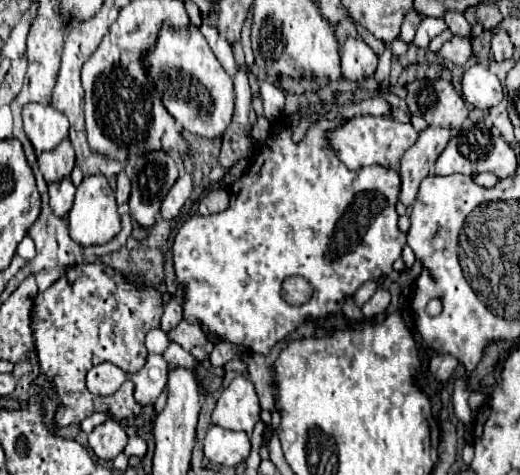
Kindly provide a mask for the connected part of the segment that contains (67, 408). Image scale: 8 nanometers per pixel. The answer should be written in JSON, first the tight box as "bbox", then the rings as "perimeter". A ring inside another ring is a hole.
{"bbox":[33,263,163,427],"perimeter":[[[85,263],[67,269],[67,273],[55,281],[45,293],[39,293],[33,305],[33,337],[35,337],[35,351],[41,363],[41,371],[53,379],[53,385],[57,389],[57,395],[61,397],[61,409],[55,415],[55,423],[59,427],[81,423],[85,417],[89,417],[95,411],[111,411],[113,419],[127,419],[139,415],[141,407],[137,407],[133,399],[133,383],[125,381],[119,391],[115,391],[109,397],[99,397],[89,393],[85,385],[85,375],[91,367],[101,363],[113,363],[125,373],[137,373],[147,359],[145,349],[145,335],[151,329],[157,329],[161,325],[163,315],[163,301],[161,295],[151,287],[133,287],[125,283],[125,279],[115,273],[111,267],[101,263]]]}

